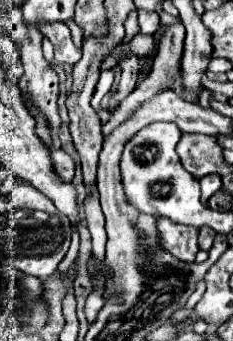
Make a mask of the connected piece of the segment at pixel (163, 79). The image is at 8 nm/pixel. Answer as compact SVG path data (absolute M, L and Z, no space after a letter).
M180 19L174 25L164 25L160 37L160 51L154 59L152 75L146 81L138 83L138 87L120 103L120 107L112 113L112 119L102 127L104 135L108 135L114 127L124 123L130 111L140 107L144 99L148 99L150 95L160 91L160 87L166 87L172 83L172 79L176 79L182 59L182 45L184 45L184 25L180 23Z

